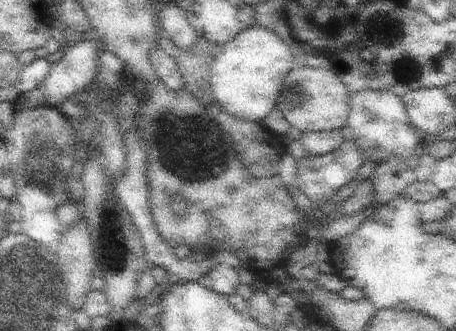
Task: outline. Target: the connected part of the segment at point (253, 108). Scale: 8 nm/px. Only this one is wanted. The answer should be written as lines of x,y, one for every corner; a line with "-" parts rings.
253,25
224,43
210,69
210,85
218,103
239,119
261,121
278,104
285,78
295,68
291,48
272,29

